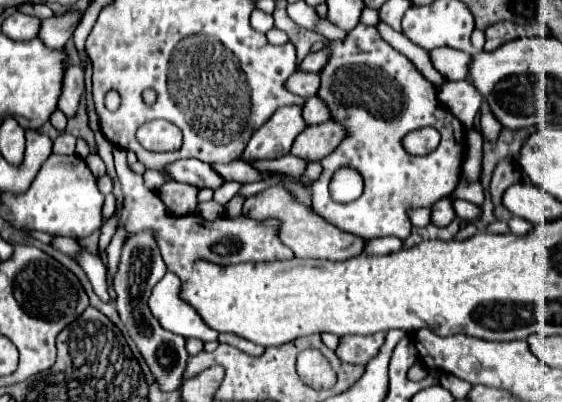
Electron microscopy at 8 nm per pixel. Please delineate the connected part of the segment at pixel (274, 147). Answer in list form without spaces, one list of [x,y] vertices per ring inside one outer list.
[[[302,106],[278,108],[272,114],[272,118],[252,134],[250,142],[242,152],[242,160],[244,162],[274,160],[288,154],[294,138],[306,128],[300,108]]]

